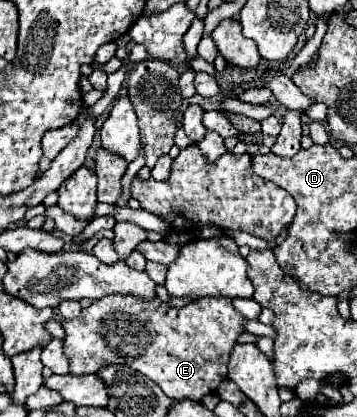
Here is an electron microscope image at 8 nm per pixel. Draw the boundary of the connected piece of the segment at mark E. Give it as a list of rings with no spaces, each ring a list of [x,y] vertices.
[[[106,295],[94,301],[88,309],[82,309],[78,317],[62,321],[66,331],[64,355],[70,359],[72,375],[94,373],[108,365],[132,367],[134,371],[154,381],[174,401],[202,401],[204,395],[214,393],[216,387],[226,379],[228,359],[238,335],[242,333],[244,321],[246,317],[234,309],[232,299],[228,297],[204,297],[186,307],[172,307],[162,303],[158,297],[144,301],[132,295]]]

